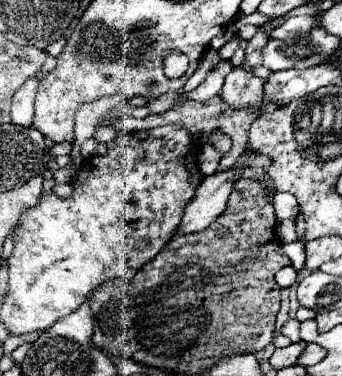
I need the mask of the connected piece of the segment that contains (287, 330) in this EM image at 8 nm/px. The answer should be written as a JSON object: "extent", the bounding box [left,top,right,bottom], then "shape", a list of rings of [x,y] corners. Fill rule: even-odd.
{"extent":[281,319,301,343],"shape":[[[289,319],[281,329],[281,334],[290,338],[292,343],[301,341],[299,333],[300,322],[297,319]]]}

